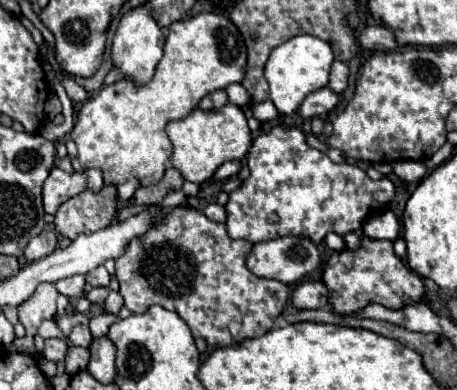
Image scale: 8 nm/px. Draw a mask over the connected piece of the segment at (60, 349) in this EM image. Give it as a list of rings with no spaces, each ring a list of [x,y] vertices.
[[[46,339],[46,347],[44,347],[44,357],[50,361],[58,361],[64,359],[66,353],[66,343],[64,339]]]

